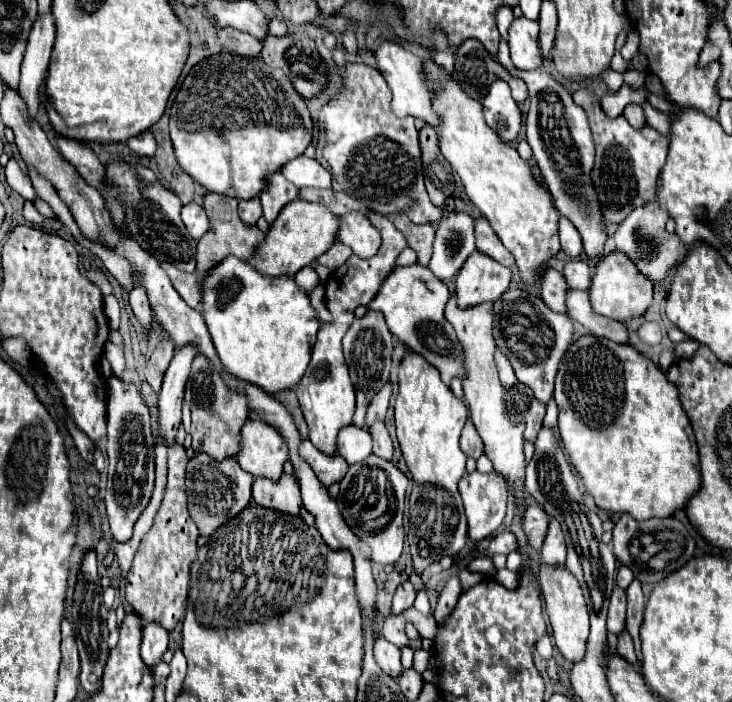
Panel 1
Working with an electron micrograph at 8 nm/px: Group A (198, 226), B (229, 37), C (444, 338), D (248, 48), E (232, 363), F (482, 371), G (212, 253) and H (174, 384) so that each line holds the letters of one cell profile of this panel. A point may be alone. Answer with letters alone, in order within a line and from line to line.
A
B D
C
E
F
G
H

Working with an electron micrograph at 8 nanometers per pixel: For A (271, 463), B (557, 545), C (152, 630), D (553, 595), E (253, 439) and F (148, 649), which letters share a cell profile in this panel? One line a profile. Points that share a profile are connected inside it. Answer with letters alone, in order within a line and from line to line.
A E
B
C F
D

